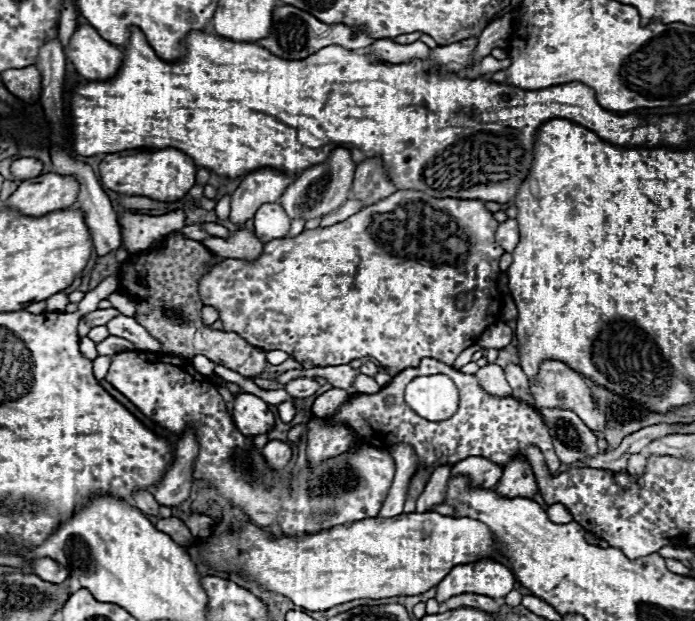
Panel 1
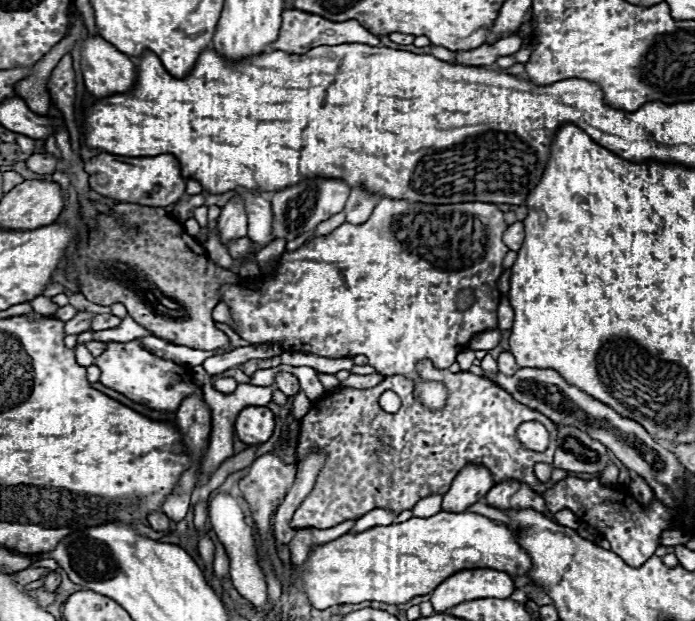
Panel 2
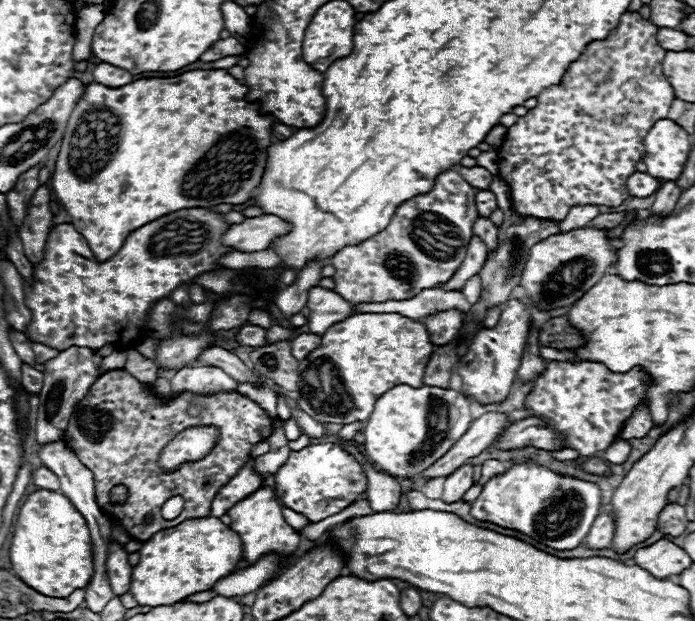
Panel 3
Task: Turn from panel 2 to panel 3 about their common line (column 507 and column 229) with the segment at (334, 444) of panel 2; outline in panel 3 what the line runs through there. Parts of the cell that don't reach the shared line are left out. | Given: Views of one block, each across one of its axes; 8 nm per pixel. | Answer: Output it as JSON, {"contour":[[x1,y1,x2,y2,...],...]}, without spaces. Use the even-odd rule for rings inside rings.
{"contour":[[124,370,102,374,92,386,92,394,76,406,70,418,64,440,66,446,80,458,80,462,94,474,96,504,104,514,116,518,130,538,146,542,156,532,172,528,188,518,210,516,212,498,230,482,230,478,250,460,252,446,264,442,272,434,274,422,250,398,238,392,216,392,210,396,182,392,172,398,156,398,156,394],[198,426,216,426,218,442,210,454,200,460,184,462,174,472,158,468,158,456,182,430],[124,484,128,488,128,502,114,506,108,502,112,486],[172,496,184,498,184,510,174,520,160,516,162,504],[146,516,152,520,146,524]]}

